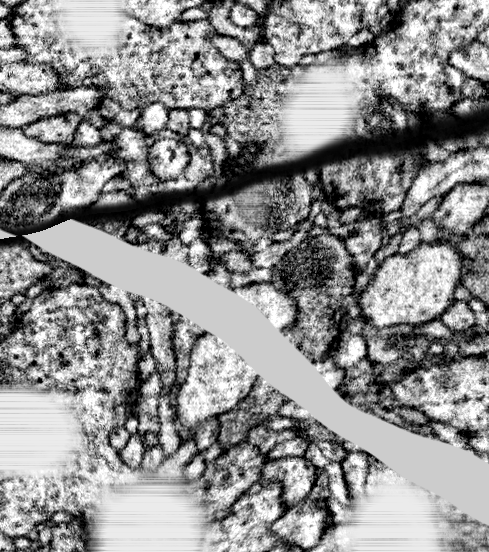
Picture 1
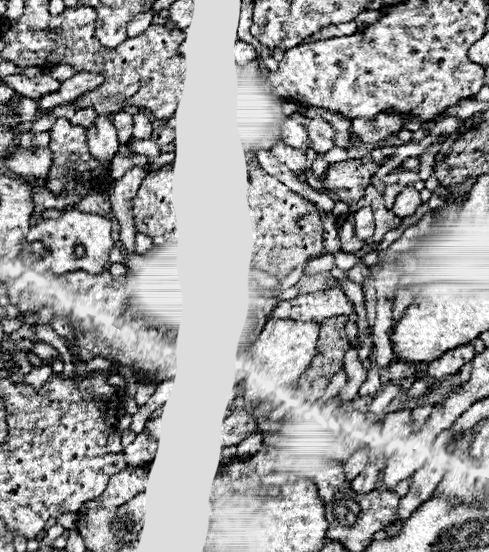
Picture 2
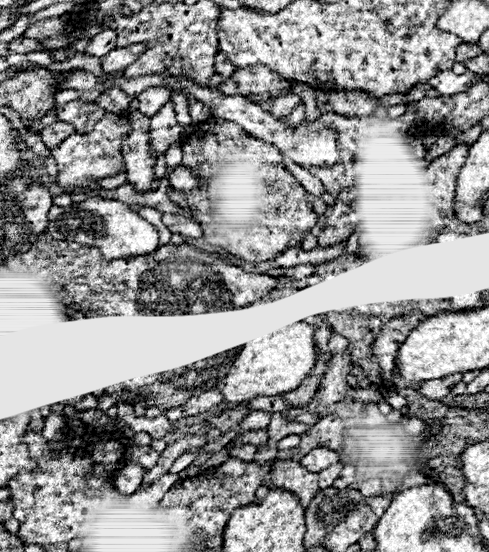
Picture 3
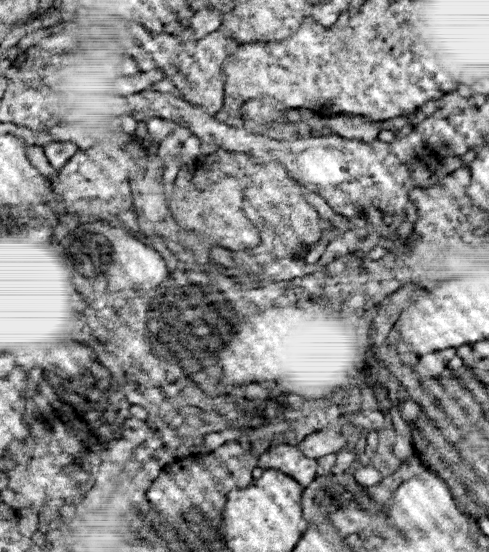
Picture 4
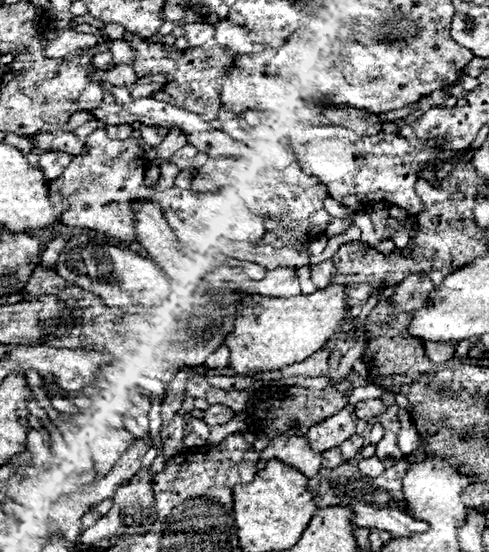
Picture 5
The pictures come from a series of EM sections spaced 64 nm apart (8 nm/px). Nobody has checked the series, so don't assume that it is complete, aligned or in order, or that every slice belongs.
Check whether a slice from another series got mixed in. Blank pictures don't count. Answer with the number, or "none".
none

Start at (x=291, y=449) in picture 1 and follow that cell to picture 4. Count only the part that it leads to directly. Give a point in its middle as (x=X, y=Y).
(x=320, y=444)

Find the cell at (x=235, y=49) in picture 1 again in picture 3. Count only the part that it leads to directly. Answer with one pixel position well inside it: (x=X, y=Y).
(x=382, y=39)

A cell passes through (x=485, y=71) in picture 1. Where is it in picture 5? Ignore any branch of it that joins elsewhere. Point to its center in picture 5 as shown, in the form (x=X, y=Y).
(x=484, y=30)

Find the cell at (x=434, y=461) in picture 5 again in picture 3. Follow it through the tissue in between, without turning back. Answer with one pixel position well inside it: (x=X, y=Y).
(x=419, y=532)

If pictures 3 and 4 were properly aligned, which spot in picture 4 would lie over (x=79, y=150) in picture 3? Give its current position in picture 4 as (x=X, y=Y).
(x=84, y=171)

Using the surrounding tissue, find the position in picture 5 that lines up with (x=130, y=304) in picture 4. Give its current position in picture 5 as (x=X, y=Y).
(x=127, y=313)

